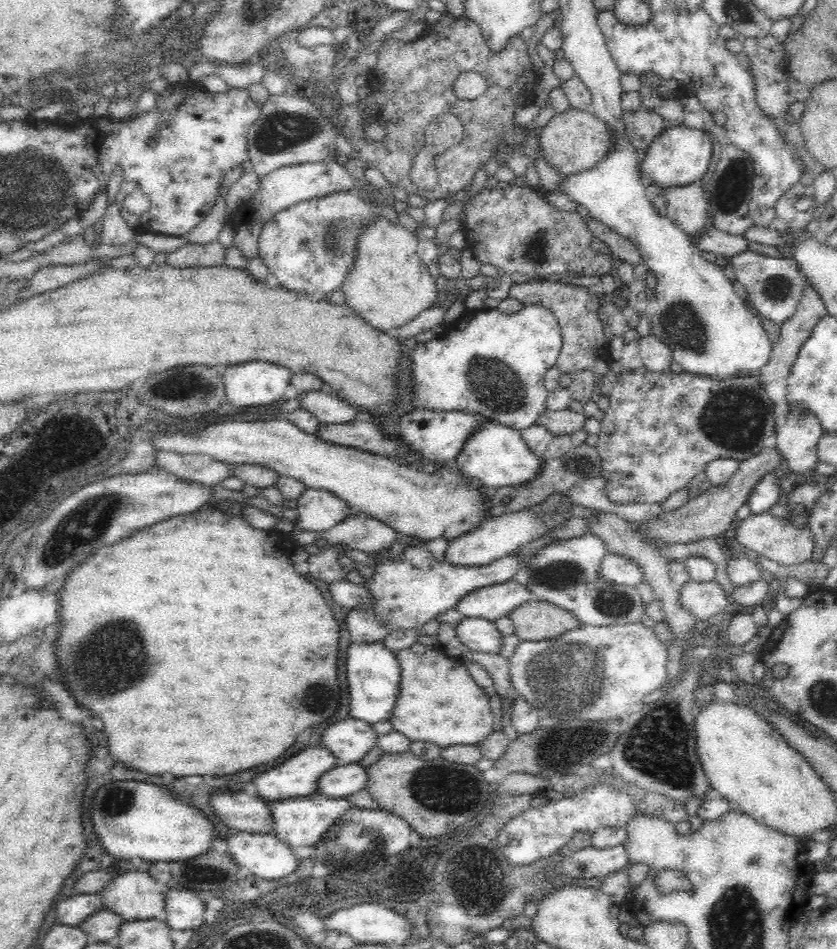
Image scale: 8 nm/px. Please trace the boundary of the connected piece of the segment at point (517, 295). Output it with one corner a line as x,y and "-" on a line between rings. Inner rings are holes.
523,279
510,286
508,296
524,305
544,306
558,319
563,345
557,358
557,365
562,374
573,375
578,371
592,371
598,380
601,380
613,367
609,358
609,343
604,337
602,322
599,320
599,309
605,298
601,283
583,287
560,283
557,279

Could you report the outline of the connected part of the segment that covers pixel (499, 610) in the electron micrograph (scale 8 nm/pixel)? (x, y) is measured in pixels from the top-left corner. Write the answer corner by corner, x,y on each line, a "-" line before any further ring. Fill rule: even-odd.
510,580
502,584
482,586
464,594
456,603
455,609
466,618
493,621
531,599
526,587

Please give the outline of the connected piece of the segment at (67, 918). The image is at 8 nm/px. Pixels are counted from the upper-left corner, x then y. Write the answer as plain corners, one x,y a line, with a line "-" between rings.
78,893
56,901
53,908
57,923
78,927
92,912
102,909
102,901
98,893

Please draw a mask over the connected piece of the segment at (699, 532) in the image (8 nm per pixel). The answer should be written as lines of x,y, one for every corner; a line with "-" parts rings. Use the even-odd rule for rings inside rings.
777,448
764,449
760,454
743,460
726,484
701,491
696,498
688,500
680,508
659,512
653,520
638,522
636,527
630,529
646,543
658,547
658,550
661,550
663,545
688,544
705,538
715,538
728,529
730,522
735,519
736,510
748,500
752,486
764,474
772,473
781,467
783,460

